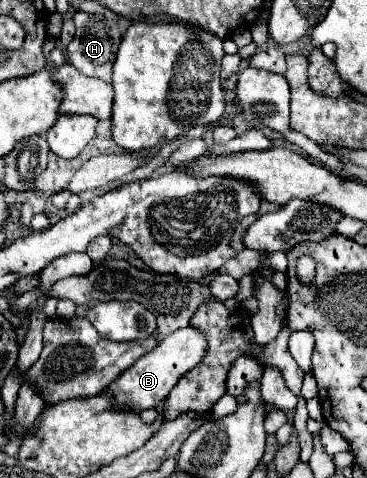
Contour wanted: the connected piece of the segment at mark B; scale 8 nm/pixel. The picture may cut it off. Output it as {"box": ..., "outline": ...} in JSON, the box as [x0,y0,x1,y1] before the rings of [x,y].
{"box":[107,326,207,412],"outline":[[[187,326],[183,330],[177,330],[171,336],[167,336],[155,350],[151,350],[149,354],[139,358],[127,372],[123,372],[107,388],[107,392],[115,394],[117,404],[121,404],[123,408],[129,408],[133,412],[141,412],[141,410],[159,406],[169,396],[171,388],[179,382],[179,378],[201,364],[205,352],[207,352],[207,338],[203,332],[199,332],[199,328]]]}

